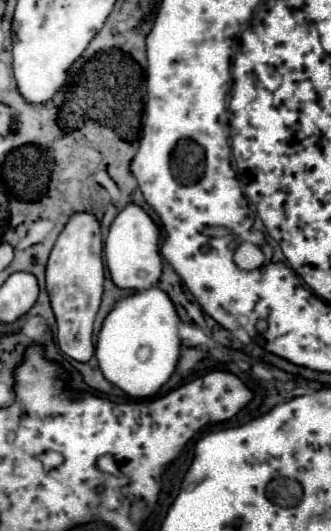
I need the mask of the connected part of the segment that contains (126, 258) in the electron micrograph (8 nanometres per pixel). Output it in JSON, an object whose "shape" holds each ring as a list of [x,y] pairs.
{"shape":[[[128,203],[116,215],[104,243],[104,259],[108,263],[112,281],[122,289],[136,289],[136,291],[156,285],[162,275],[162,257],[158,251],[158,241],[160,241],[160,227],[140,205]]]}

